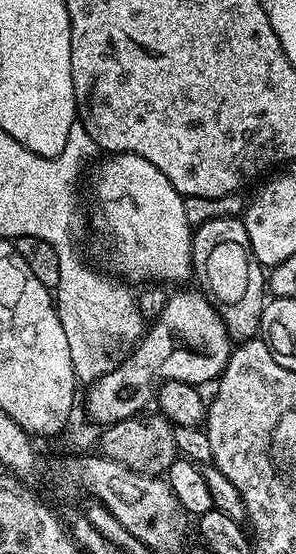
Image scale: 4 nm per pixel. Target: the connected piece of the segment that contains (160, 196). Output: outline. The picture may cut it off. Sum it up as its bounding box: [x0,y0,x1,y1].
[91,153,193,283]

